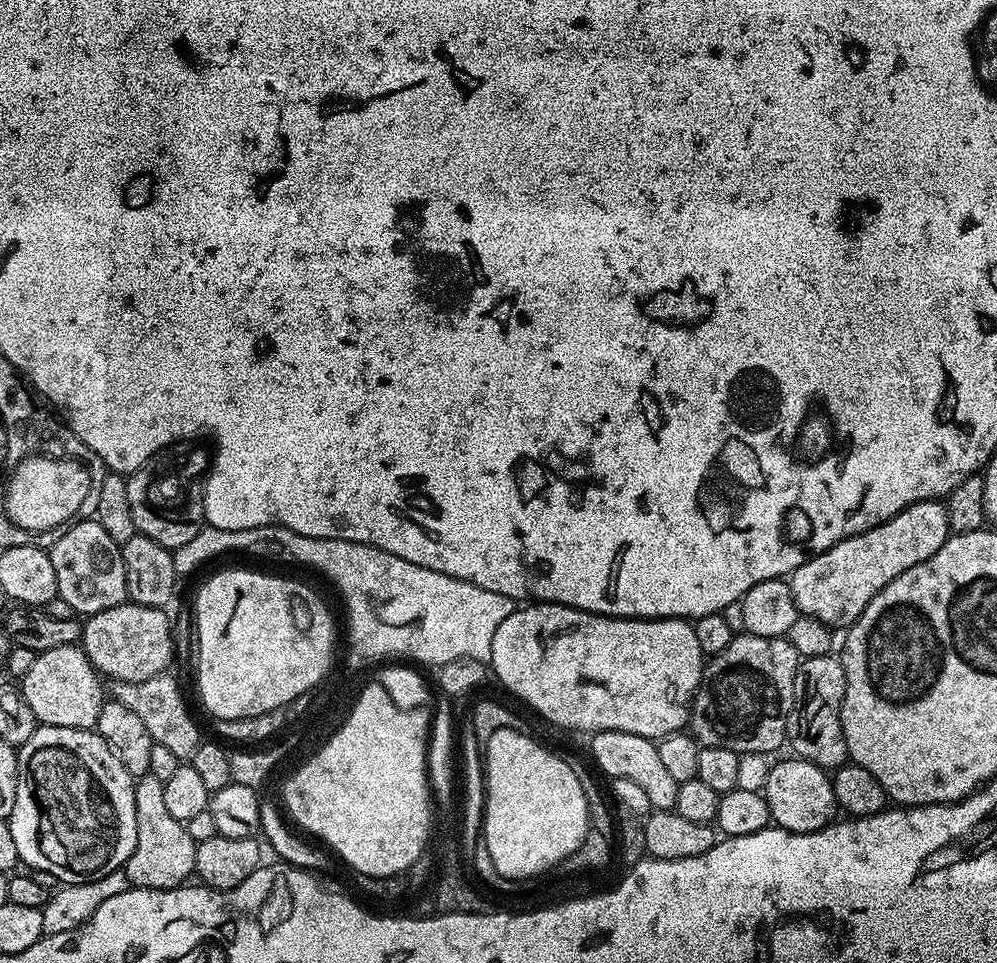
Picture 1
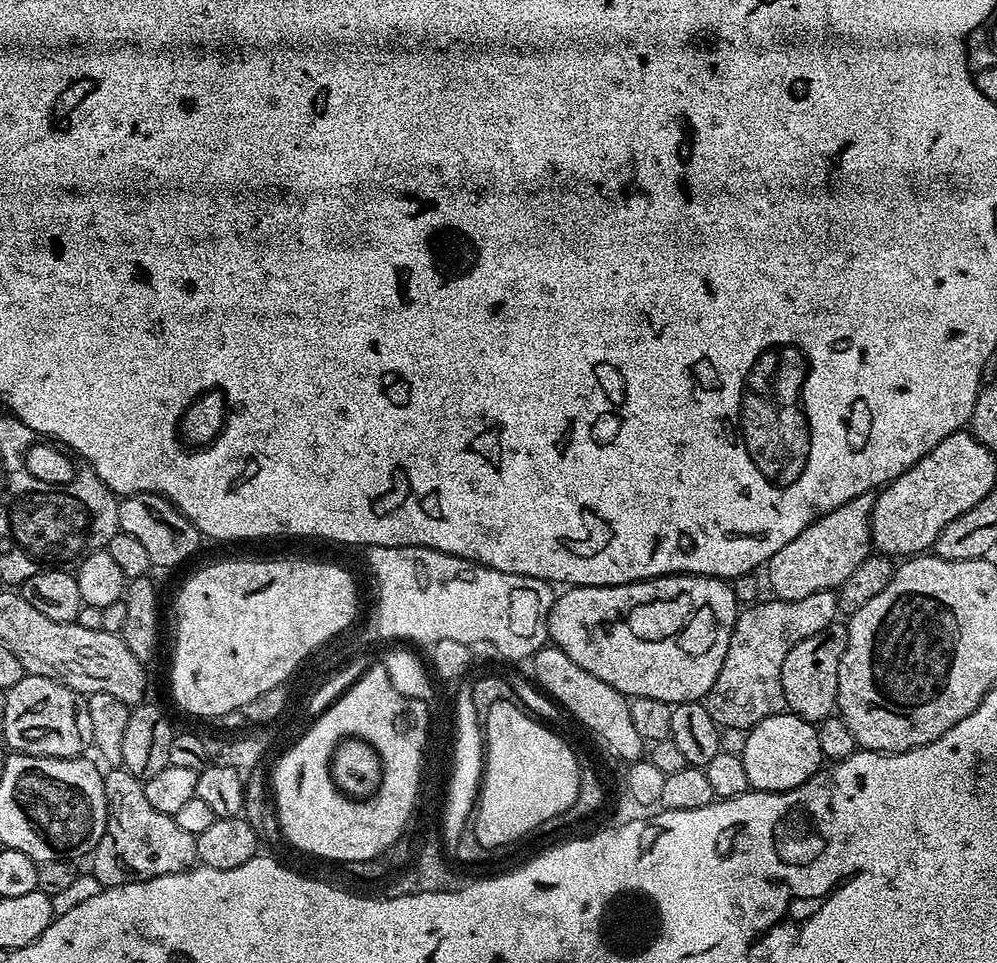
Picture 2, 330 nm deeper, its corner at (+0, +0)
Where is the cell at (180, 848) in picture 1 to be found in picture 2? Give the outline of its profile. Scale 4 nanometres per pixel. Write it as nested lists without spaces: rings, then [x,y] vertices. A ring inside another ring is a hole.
[[[112,766],[104,772],[104,789],[108,799],[106,830],[98,846],[90,854],[90,874],[101,889],[133,884],[159,876],[187,872],[197,863],[196,838],[181,830],[175,816],[154,810],[144,793],[144,786],[122,766]]]

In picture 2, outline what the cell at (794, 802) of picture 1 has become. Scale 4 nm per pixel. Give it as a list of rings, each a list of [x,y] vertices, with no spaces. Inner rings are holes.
[[[787,710],[762,718],[747,729],[744,749],[739,749],[742,766],[746,766],[749,789],[757,792],[785,792],[805,784],[825,763],[822,746],[818,746],[816,725]]]

